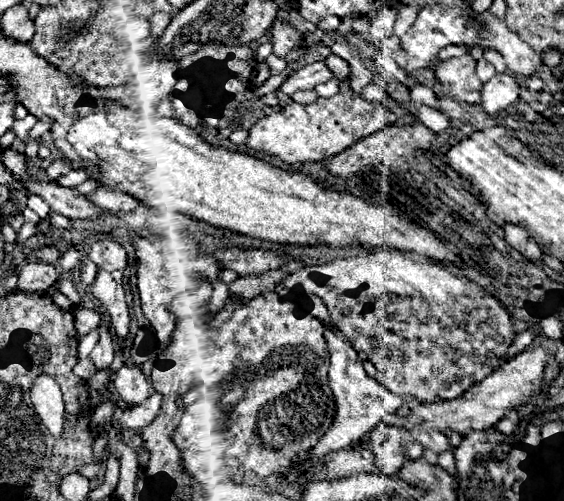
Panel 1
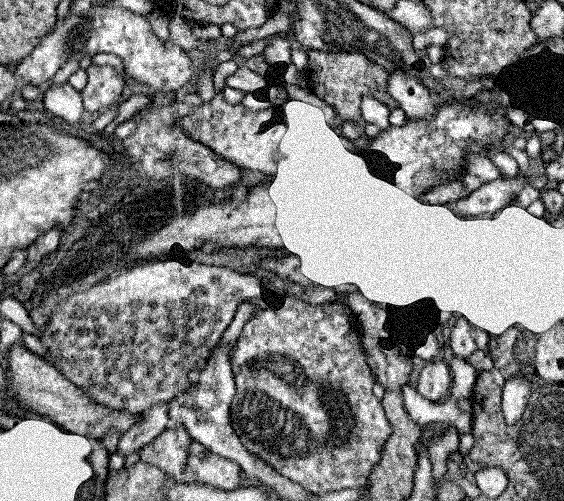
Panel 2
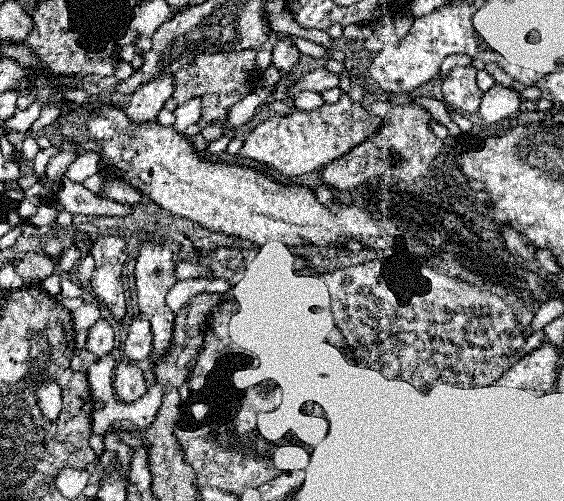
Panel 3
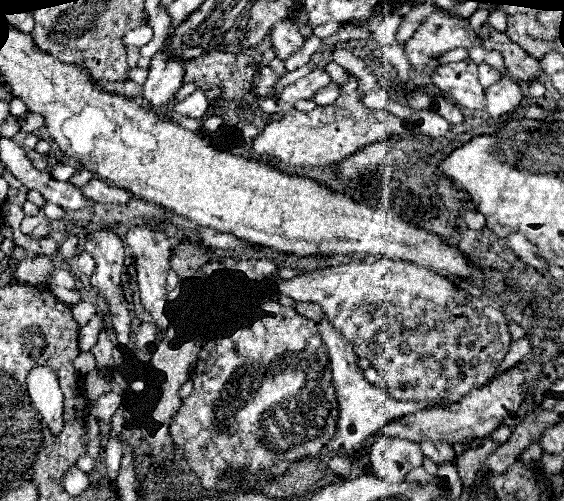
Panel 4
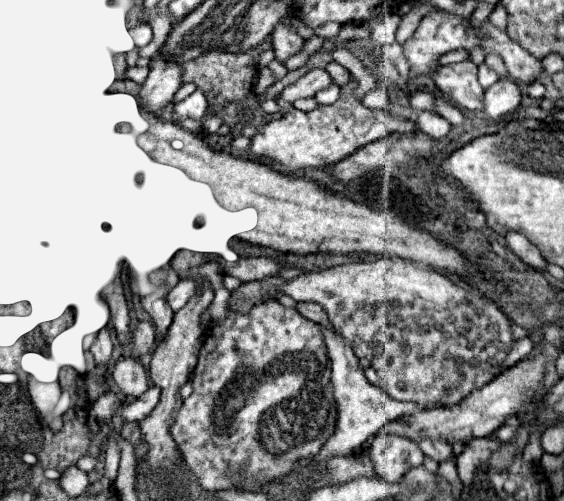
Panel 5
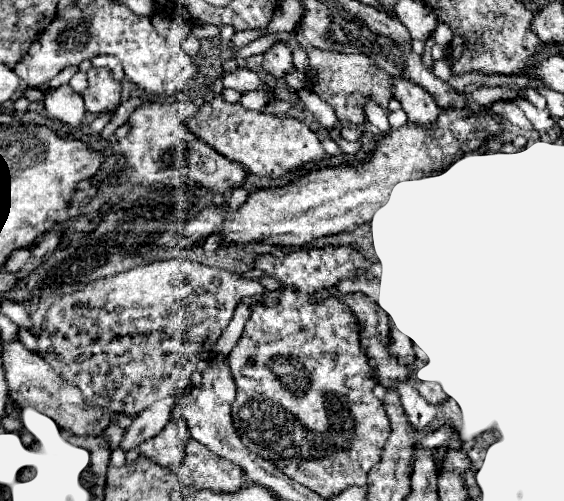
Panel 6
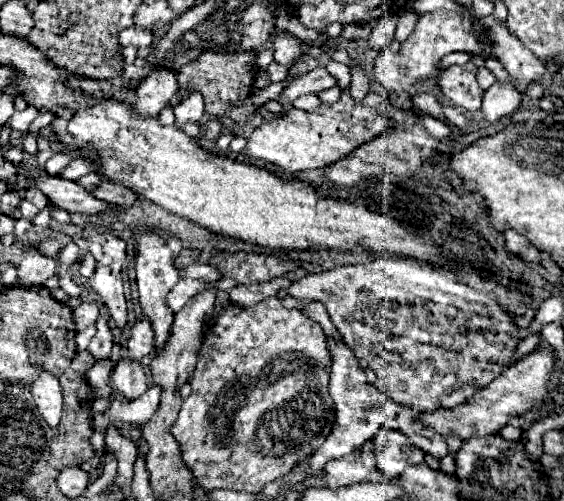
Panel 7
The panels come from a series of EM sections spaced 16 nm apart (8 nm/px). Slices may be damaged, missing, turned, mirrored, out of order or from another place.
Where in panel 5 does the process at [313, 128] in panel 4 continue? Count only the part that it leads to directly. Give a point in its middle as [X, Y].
[302, 139]

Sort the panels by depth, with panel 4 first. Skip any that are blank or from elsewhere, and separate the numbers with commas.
4, 5, 1, 7, 2, 3, 6

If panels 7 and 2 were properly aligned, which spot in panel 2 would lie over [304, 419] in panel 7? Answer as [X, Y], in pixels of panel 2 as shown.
[259, 419]

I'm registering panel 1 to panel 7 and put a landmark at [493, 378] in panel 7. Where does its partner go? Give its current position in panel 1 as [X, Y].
[492, 371]

